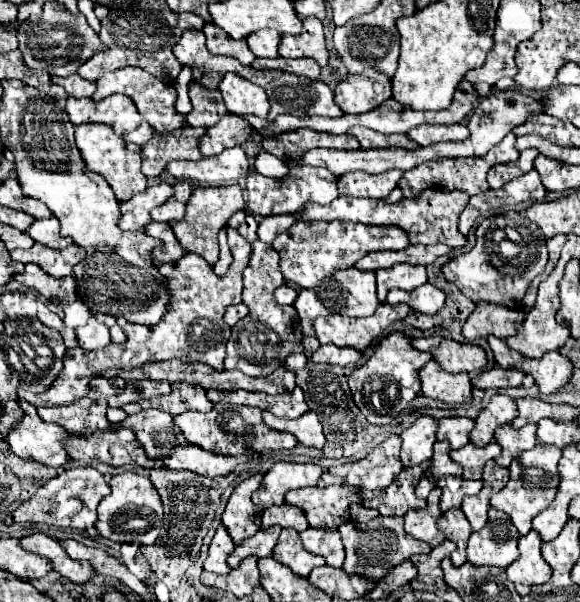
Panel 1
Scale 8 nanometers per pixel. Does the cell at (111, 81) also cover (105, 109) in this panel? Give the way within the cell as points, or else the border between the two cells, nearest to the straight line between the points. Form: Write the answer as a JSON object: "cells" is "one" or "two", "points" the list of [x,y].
{"cells":"two","points":[[92,97],[92,100],[99,102],[112,94],[120,93],[129,96],[134,101],[138,112],[154,128],[155,133]]}

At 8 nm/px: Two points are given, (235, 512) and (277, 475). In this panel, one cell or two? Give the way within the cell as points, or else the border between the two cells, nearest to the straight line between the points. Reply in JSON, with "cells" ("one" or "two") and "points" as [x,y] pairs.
{"cells":"two","points":[[263,474],[263,480],[260,484],[260,488],[258,488],[258,490],[256,490],[251,497],[252,502],[261,511],[263,511]]}

